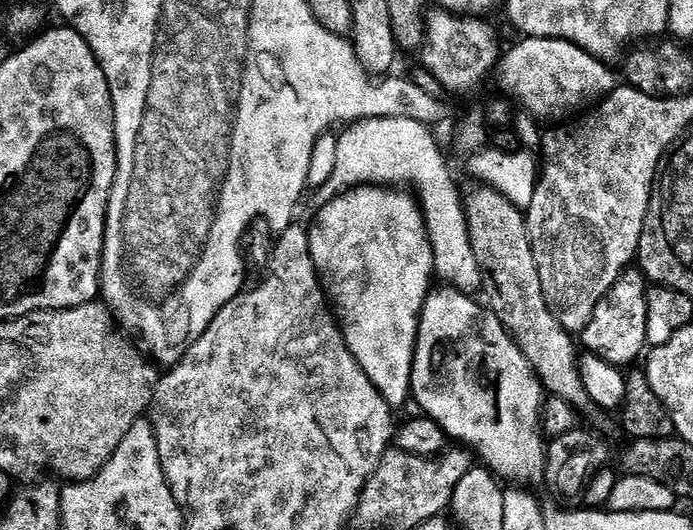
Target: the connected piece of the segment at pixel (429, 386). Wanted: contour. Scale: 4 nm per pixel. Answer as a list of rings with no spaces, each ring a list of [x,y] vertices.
[[[437,287],[429,295],[424,302],[424,311],[420,313],[420,334],[412,363],[412,396],[420,403],[419,411],[429,420],[438,422],[449,438],[465,440],[473,453],[480,452],[485,460],[481,461],[497,477],[524,480],[531,464],[543,465],[546,460],[546,433],[542,427],[546,389],[495,312],[485,305],[484,309],[475,304],[471,295],[456,287],[440,287],[444,288]]]

